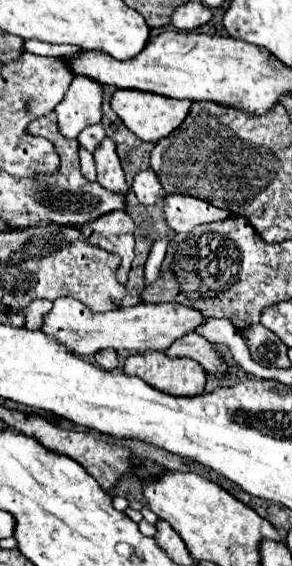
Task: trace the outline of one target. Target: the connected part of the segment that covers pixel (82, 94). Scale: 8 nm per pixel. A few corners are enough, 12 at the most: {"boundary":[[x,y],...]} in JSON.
{"boundary":[[74,77],[56,105],[66,139],[102,119],[102,85]]}

